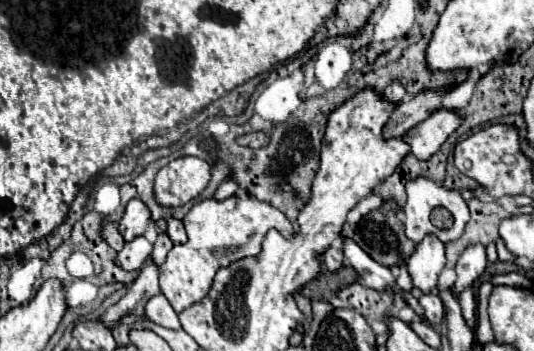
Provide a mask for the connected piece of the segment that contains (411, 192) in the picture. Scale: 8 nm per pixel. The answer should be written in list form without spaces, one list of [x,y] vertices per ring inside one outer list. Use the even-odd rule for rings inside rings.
[[[418,177],[418,179],[412,179],[408,181],[406,185],[406,193],[408,193],[408,201],[406,201],[406,207],[404,207],[404,225],[406,225],[406,235],[414,241],[414,243],[420,243],[422,237],[426,235],[436,235],[444,245],[448,245],[450,241],[456,241],[462,233],[464,233],[464,227],[470,219],[470,213],[468,213],[468,207],[464,203],[464,199],[460,197],[458,191],[452,191],[452,189],[446,189],[444,185],[438,185],[426,177]],[[436,207],[444,207],[452,213],[454,217],[454,225],[450,229],[438,229],[430,223],[430,213],[432,209]]]

